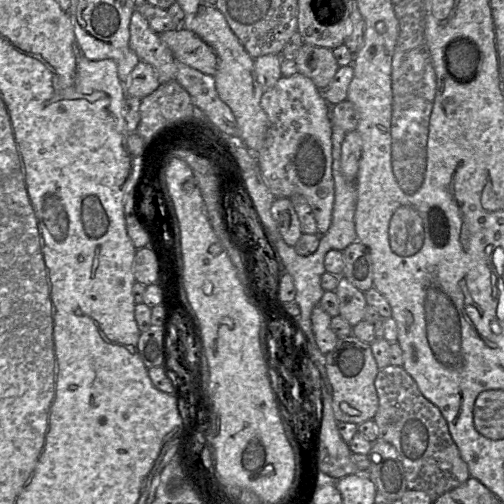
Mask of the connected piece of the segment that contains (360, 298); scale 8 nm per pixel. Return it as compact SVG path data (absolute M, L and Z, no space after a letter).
M339 277L339 283L334 290L339 300L339 315L352 327L364 319L367 305L364 292L356 288L345 277Z

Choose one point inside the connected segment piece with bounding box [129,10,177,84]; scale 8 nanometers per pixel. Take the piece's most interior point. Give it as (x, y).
(146, 43)

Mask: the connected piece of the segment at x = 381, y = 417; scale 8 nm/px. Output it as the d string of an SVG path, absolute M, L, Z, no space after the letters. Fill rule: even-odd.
M388 365L379 370L375 387L378 410L374 416L378 439L395 447L409 490L427 493L432 500L465 483L470 474L453 441L448 424L440 410L427 400L414 379L402 366Z

